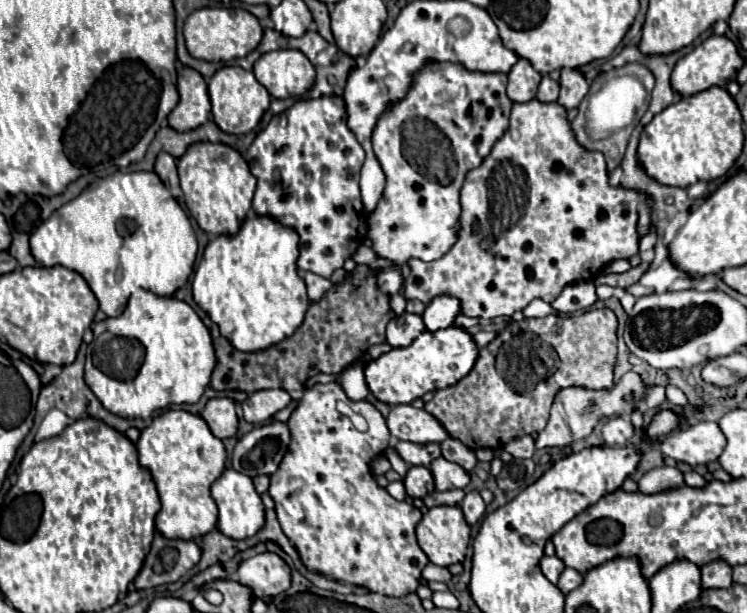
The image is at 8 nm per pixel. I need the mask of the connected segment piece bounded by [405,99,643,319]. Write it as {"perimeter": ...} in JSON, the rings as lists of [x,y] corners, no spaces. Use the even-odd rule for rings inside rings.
{"perimeter":[[[531,99],[527,103],[515,103],[511,109],[511,123],[505,135],[495,143],[493,151],[489,157],[483,161],[481,167],[473,169],[467,173],[465,185],[461,189],[461,225],[459,225],[459,241],[449,249],[447,255],[443,255],[437,261],[425,263],[421,259],[411,259],[407,265],[411,269],[409,277],[405,279],[405,299],[419,299],[421,303],[429,303],[437,295],[451,295],[457,297],[461,303],[461,313],[467,317],[499,317],[499,315],[513,315],[515,311],[523,311],[535,297],[541,297],[547,303],[553,303],[555,297],[563,291],[565,285],[575,283],[575,281],[591,281],[595,279],[595,273],[605,267],[611,261],[617,259],[631,259],[639,251],[639,237],[637,237],[637,205],[643,199],[643,193],[639,191],[629,191],[623,187],[611,187],[609,185],[609,175],[605,169],[605,157],[603,153],[597,151],[583,151],[575,135],[571,131],[571,123],[565,117],[565,109],[559,103],[541,103],[537,99]]]}

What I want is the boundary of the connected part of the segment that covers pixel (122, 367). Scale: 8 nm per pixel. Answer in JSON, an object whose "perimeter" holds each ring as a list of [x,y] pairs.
{"perimeter":[[[137,289],[131,293],[125,311],[115,319],[105,319],[93,327],[93,341],[87,349],[85,381],[103,407],[123,419],[149,419],[155,411],[171,405],[197,403],[209,385],[215,367],[215,351],[209,329],[199,315],[173,297],[157,297],[151,291]]]}

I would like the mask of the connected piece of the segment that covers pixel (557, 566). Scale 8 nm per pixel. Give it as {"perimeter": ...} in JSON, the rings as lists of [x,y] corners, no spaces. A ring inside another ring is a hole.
{"perimeter":[[[543,557],[541,559],[541,571],[551,583],[557,583],[563,569],[565,569],[565,565],[563,565],[563,561],[559,557]]]}

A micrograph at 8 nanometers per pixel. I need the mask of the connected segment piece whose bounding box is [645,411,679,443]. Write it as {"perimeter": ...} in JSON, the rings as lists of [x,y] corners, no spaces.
{"perimeter":[[[659,411],[659,415],[651,421],[649,429],[645,431],[645,437],[649,443],[655,441],[655,437],[671,433],[679,425],[679,417],[673,411]]]}

